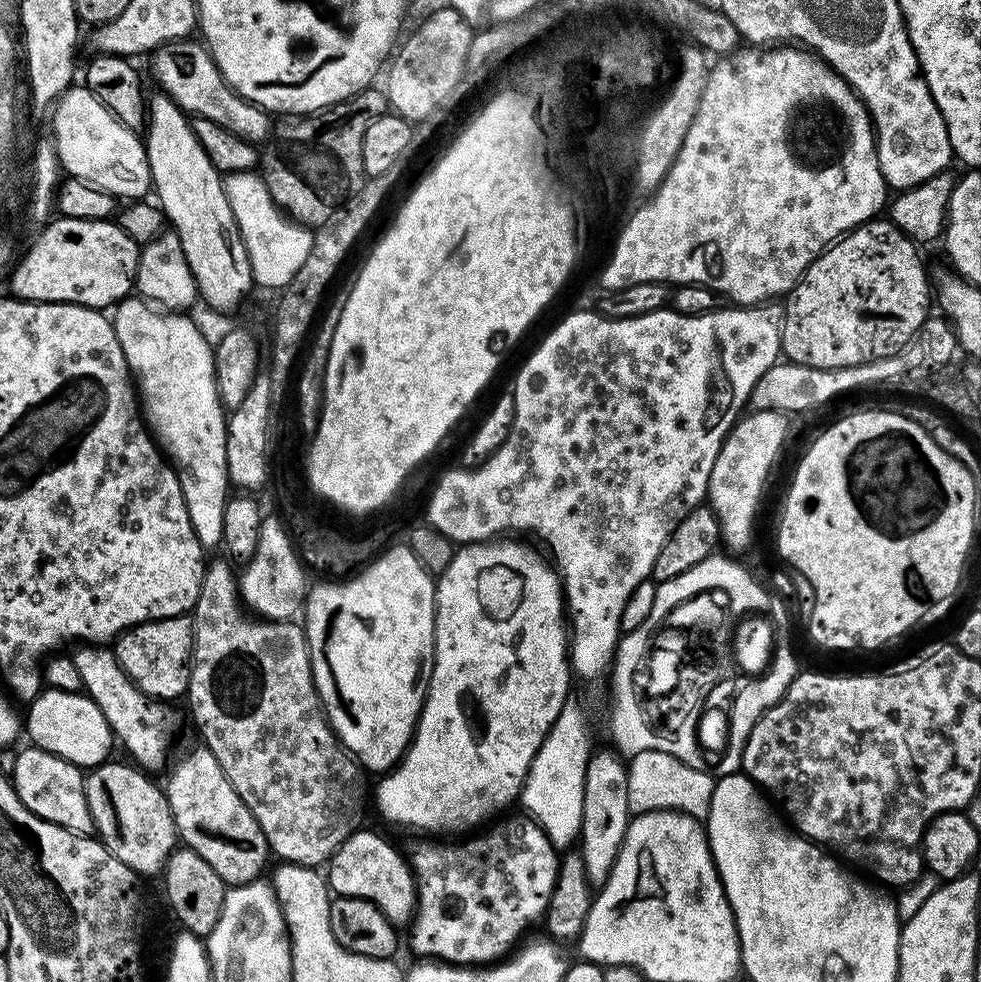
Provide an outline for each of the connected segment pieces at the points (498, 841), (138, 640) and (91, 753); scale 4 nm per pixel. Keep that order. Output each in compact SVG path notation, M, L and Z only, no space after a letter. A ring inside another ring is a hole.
M521 814L465 844L452 844L449 848L444 844L420 844L410 855L410 869L416 878L416 911L410 931L412 948L420 955L417 957L435 958L453 966L488 966L503 961L517 947L516 939L535 920L543 921L556 881L558 852L543 828Z
M191 615L171 616L165 620L148 620L145 624L120 633L114 644L116 660L124 667L124 673L136 681L137 688L149 698L160 702L169 702L175 696L183 697L188 690L188 674L194 659L196 629Z
M44 690L27 705L26 736L35 747L69 760L81 770L92 770L109 759L114 733L91 696L80 692Z

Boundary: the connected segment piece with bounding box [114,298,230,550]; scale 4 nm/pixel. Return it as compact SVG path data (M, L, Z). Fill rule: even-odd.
M125 298L115 305L116 337L122 346L122 354L126 358L131 375L138 385L138 396L142 401L142 412L146 417L147 427L158 441L159 447L170 457L171 463L178 466L186 510L190 514L190 522L194 526L196 536L205 549L212 550L215 544L217 547L223 541L222 518L224 506L230 499L230 481L226 466L228 426L226 409L221 401L220 391L216 389L214 348L211 343L208 345L207 338L196 329L195 322L188 314L165 314L149 306L143 299L132 299Z

